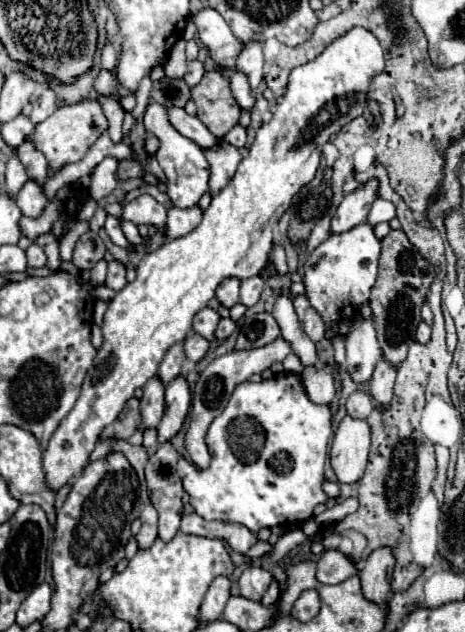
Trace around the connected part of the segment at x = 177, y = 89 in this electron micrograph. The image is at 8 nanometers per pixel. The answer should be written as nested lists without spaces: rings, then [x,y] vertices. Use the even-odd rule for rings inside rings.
[[[161,78],[153,82],[151,98],[163,106],[185,106],[187,100],[191,98],[191,92],[183,80]]]

